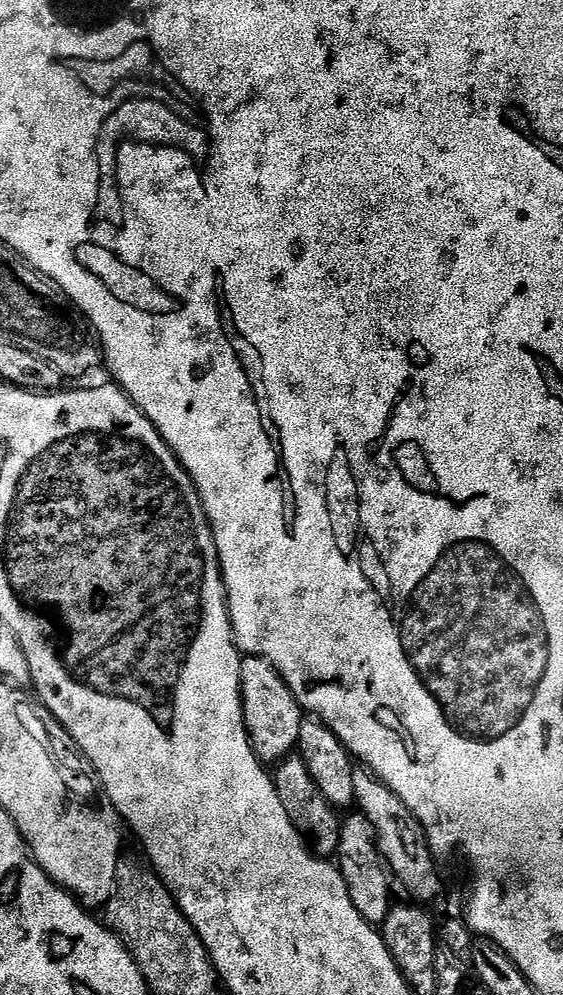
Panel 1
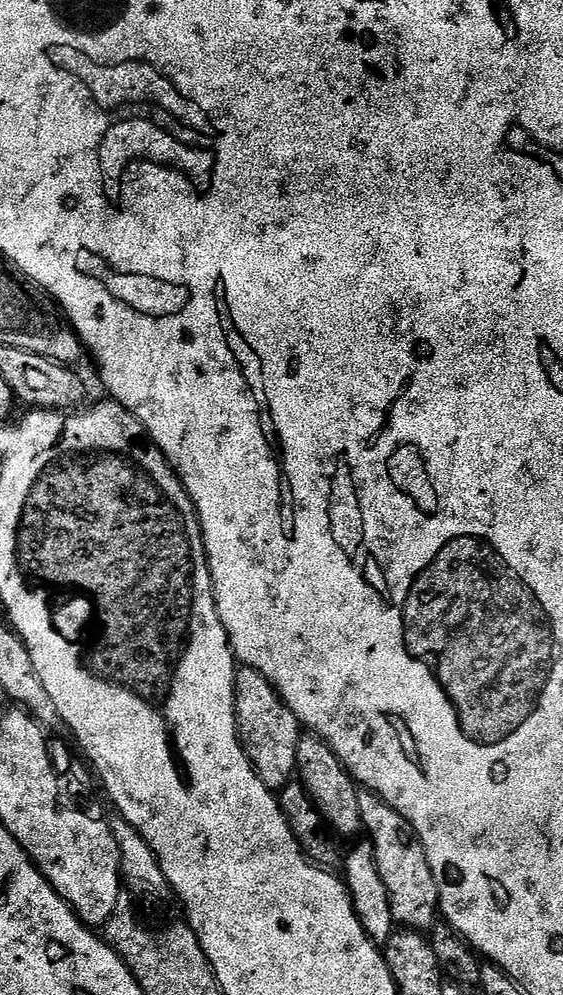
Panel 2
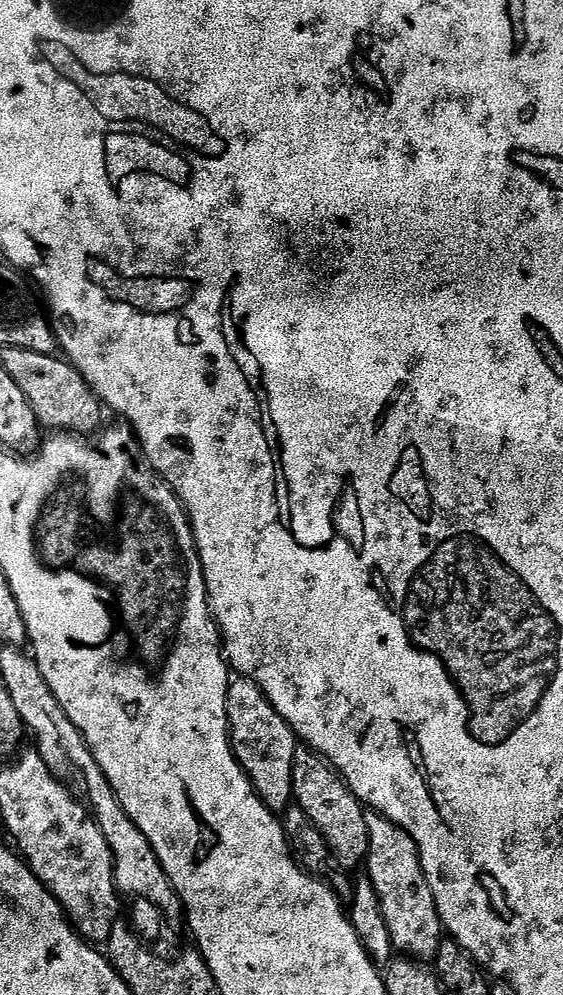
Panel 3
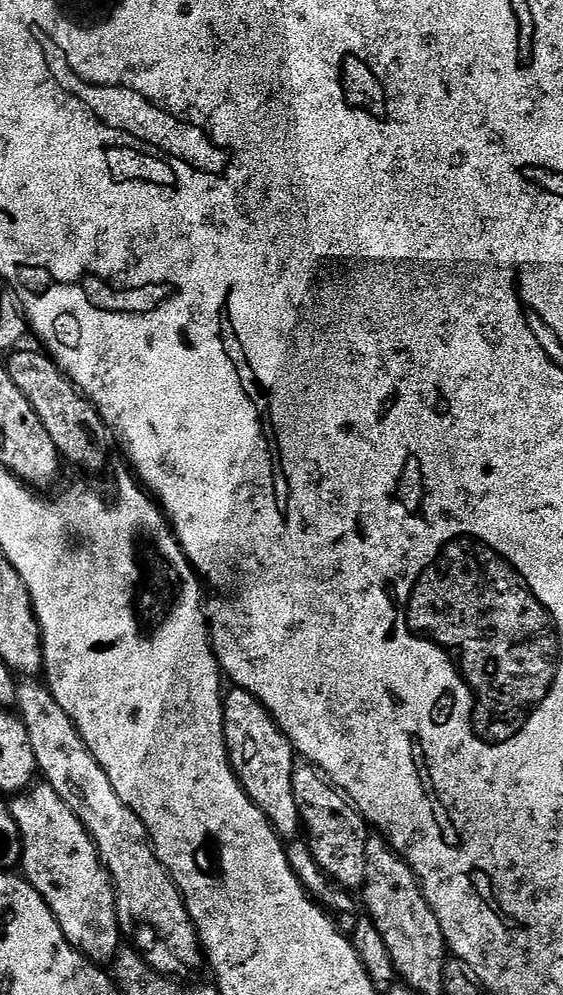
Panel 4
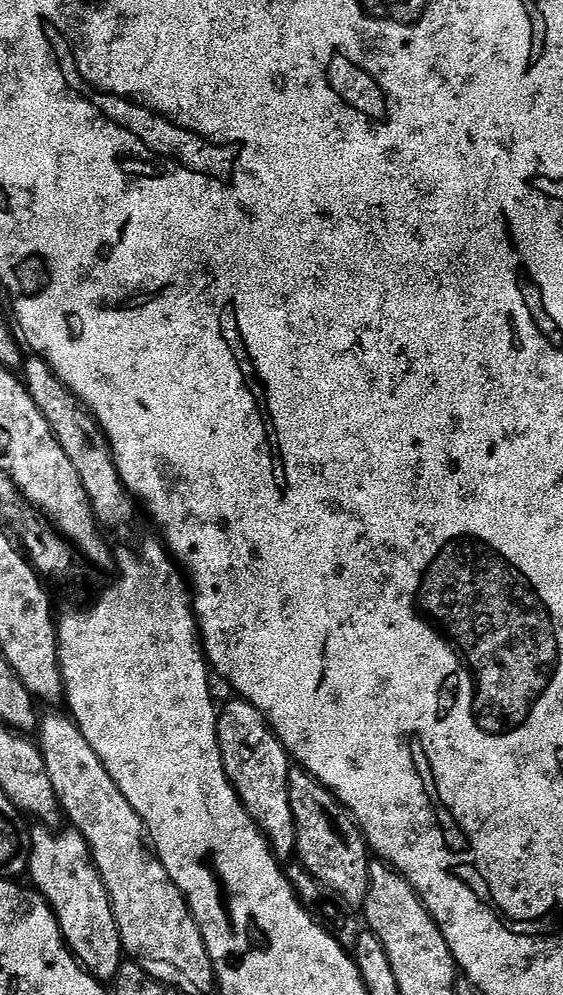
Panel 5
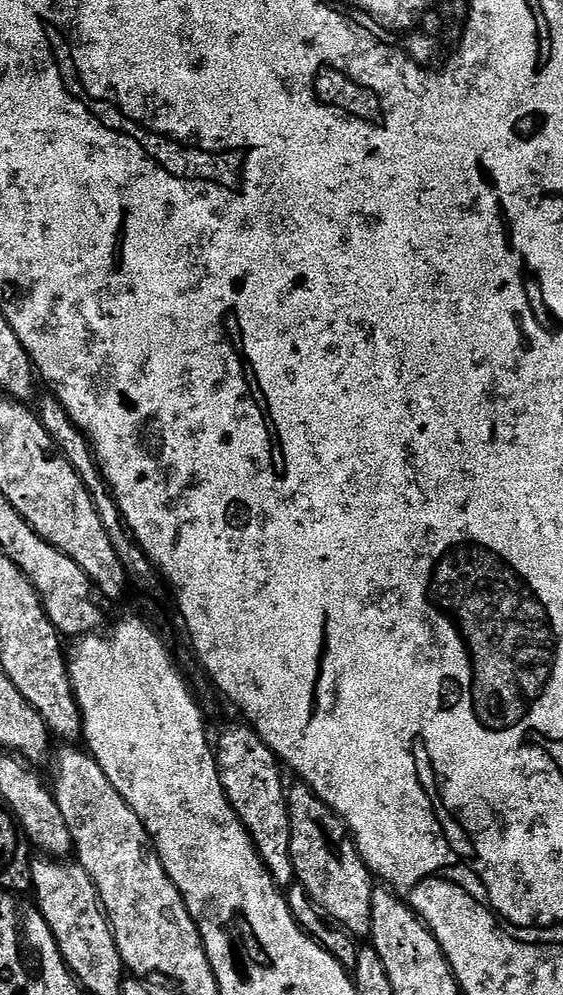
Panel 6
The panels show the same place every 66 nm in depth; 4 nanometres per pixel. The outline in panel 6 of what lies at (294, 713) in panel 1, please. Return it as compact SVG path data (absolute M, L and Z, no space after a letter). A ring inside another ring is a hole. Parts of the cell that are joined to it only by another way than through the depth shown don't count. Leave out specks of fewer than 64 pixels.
M239 723L230 725L214 740L220 781L230 806L238 814L242 826L246 826L270 878L277 888L288 890L288 887L293 887L296 875L294 862L290 858L290 818L286 783L280 777L282 765L270 746L262 742L262 738L253 728L247 723Z

